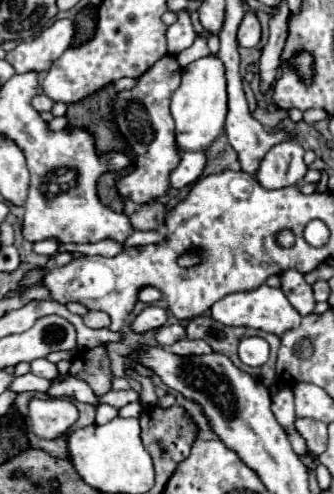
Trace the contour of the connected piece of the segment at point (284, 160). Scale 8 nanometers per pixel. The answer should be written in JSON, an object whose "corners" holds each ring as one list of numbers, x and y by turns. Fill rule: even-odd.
{"corners":[[278,143,260,161,254,173,256,181,266,189,282,189,296,185,308,167,304,163,304,149,300,143]]}

